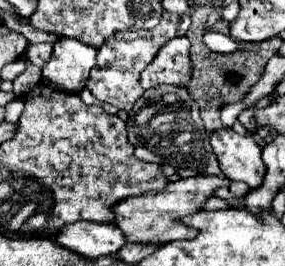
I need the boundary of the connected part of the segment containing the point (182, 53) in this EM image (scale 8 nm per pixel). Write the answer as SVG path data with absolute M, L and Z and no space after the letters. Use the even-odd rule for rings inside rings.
M183 35L177 39L169 39L169 43L161 47L157 59L153 59L153 63L149 63L149 67L141 73L141 87L147 91L149 87L155 87L159 83L185 85L189 77L189 39Z

